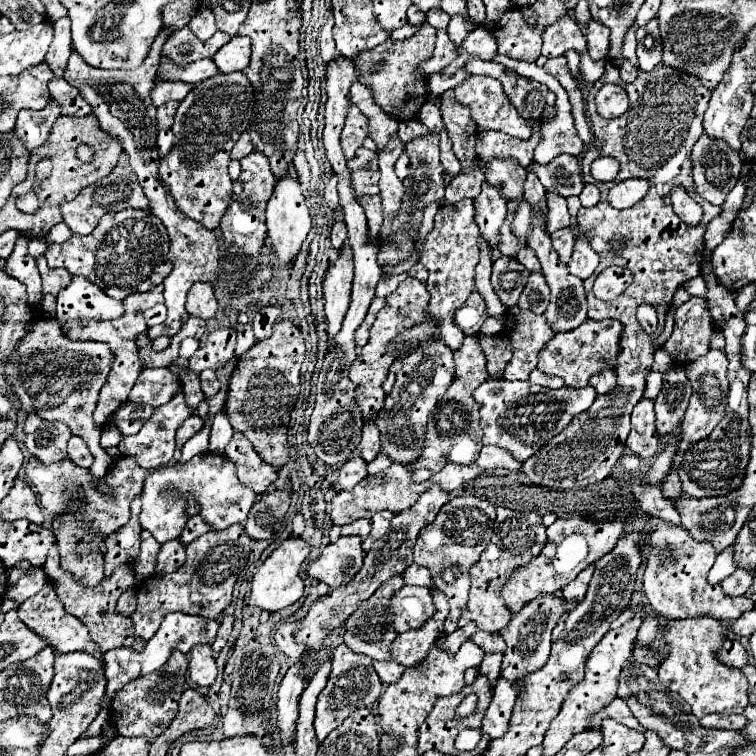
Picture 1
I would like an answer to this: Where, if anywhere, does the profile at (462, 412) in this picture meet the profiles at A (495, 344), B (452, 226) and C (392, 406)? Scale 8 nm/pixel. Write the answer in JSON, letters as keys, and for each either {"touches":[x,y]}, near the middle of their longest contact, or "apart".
{"A":{"touches":[484,355]},"B":{"touches":[460,345]},"C":{"touches":[433,408]}}

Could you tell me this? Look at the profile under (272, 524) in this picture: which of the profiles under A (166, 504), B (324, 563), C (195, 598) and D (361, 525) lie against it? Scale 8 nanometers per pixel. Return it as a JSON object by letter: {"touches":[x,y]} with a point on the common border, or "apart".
{"A":{"touches":[249,510]},"B":"apart","C":{"touches":[247,534]},"D":"apart"}

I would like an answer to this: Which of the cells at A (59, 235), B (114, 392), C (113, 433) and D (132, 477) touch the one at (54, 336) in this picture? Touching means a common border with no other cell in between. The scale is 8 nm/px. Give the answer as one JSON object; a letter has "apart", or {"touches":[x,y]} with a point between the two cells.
{"A":"apart","B":{"touches":[107,374]},"C":{"touches":[99,441]},"D":{"touches":[105,472]}}

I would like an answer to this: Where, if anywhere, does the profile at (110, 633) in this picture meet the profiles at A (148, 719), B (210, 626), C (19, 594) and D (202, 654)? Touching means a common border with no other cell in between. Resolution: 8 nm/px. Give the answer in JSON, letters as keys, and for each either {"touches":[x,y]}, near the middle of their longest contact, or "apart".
{"A":"apart","B":{"touches":[112,648]},"C":{"touches":[44,574]},"D":"apart"}

